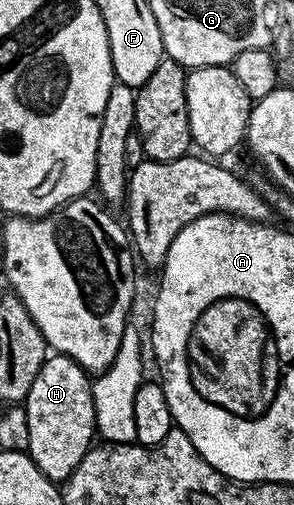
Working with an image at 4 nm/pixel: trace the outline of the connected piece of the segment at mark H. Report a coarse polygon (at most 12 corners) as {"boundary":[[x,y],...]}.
{"boundary":[[51,354],[22,406],[27,454],[63,483],[96,437],[89,374]]}

